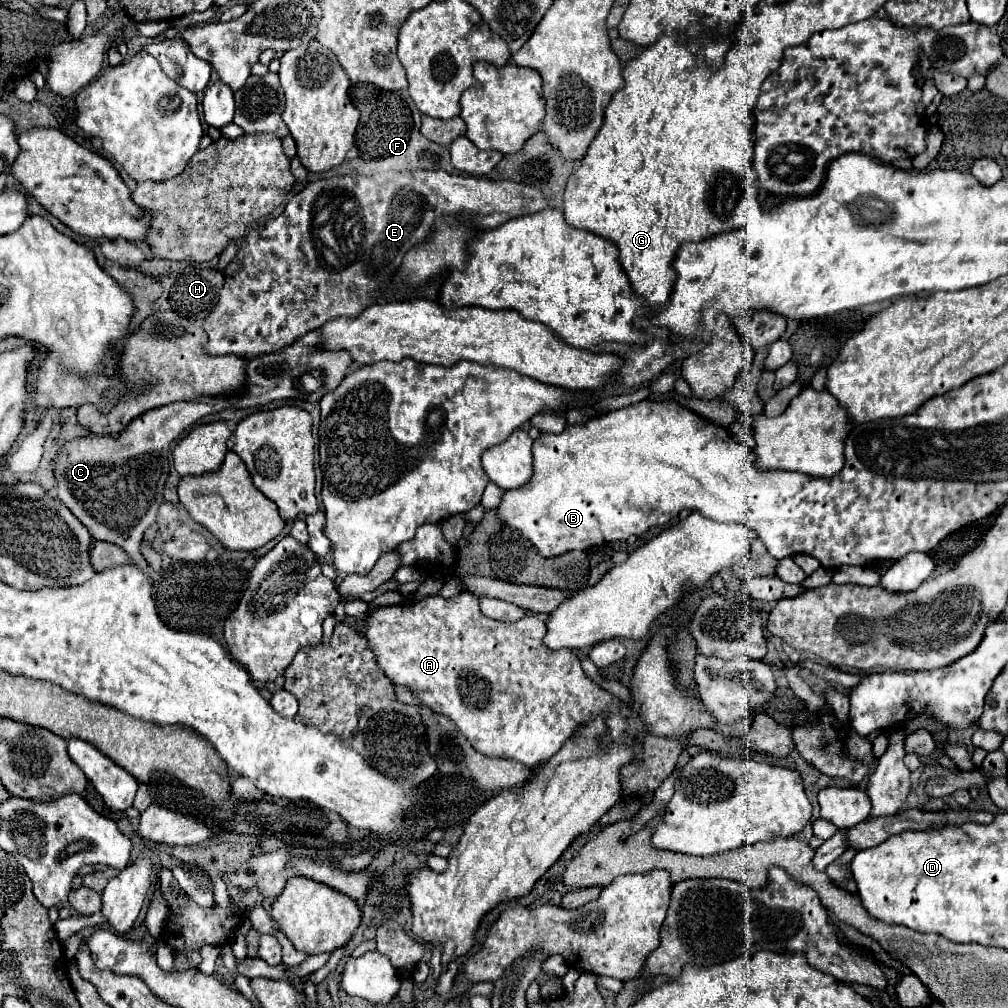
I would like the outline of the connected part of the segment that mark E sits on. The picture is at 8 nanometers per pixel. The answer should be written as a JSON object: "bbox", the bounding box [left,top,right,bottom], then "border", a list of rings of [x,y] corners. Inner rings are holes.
{"bbox":[202,171,550,361],"border":[[[406,171],[406,173],[396,173],[394,179],[384,181],[384,183],[376,181],[374,177],[364,177],[364,175],[360,175],[360,177],[352,177],[352,175],[332,177],[332,179],[320,179],[316,183],[310,183],[288,201],[288,205],[286,205],[286,209],[282,211],[280,217],[256,225],[246,235],[244,243],[238,249],[238,255],[234,257],[234,261],[224,271],[226,281],[224,281],[224,287],[220,289],[220,301],[218,301],[216,309],[202,321],[202,327],[208,333],[208,341],[204,345],[204,351],[208,355],[238,355],[244,361],[252,361],[260,355],[268,355],[268,353],[276,353],[276,351],[286,349],[292,341],[300,339],[302,335],[306,335],[310,331],[320,329],[324,323],[328,323],[328,321],[332,321],[340,315],[358,315],[362,309],[370,307],[376,301],[376,295],[378,295],[376,289],[382,287],[386,283],[386,279],[400,267],[404,253],[428,235],[436,217],[442,217],[442,215],[456,215],[458,217],[458,215],[462,215],[462,217],[470,219],[476,229],[494,229],[498,225],[508,223],[510,219],[534,215],[534,213],[540,213],[548,207],[550,205],[548,205],[544,193],[540,193],[540,189],[532,189],[532,185],[516,185],[514,181],[490,181],[486,177],[470,177],[470,175],[462,177],[462,175],[450,175],[446,171],[412,171],[412,173]]]}

